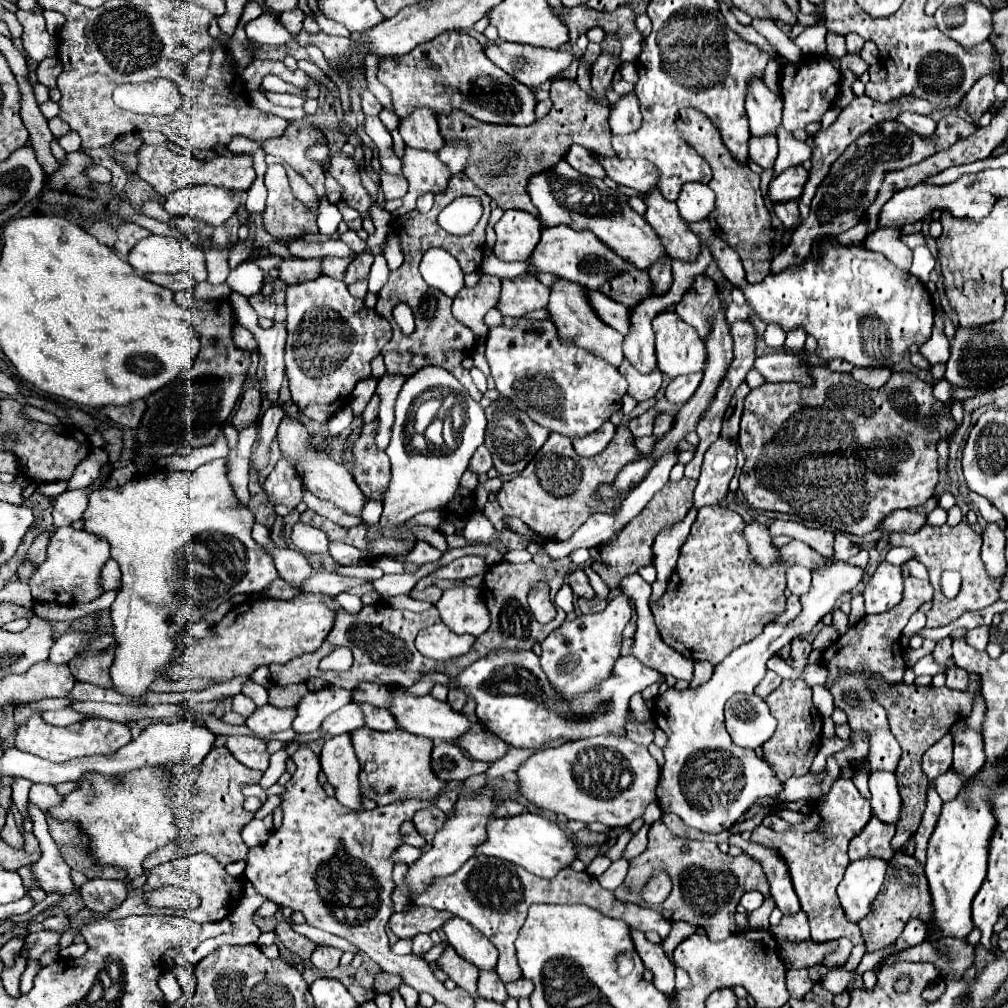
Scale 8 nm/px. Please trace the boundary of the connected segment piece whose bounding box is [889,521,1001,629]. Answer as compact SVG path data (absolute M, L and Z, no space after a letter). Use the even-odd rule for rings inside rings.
M961 521L955 527L941 525L941 527L931 527L925 525L917 533L891 533L889 535L889 545L891 547L909 547L915 551L915 559L921 561L927 571L929 571L929 581L935 587L933 595L933 607L927 613L927 625L929 629L943 627L953 623L961 613L965 611L979 611L999 599L997 591L1001 581L995 579L991 581L985 573L983 561L981 561L981 535L977 535L965 521ZM943 571L959 571L963 581L961 581L961 591L957 593L955 599L945 599L941 591L941 573Z

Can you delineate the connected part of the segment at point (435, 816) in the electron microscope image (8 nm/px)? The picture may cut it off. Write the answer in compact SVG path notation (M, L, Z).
M435 805L417 811L415 817L413 817L413 823L415 823L417 831L425 837L427 843L433 841L433 837L437 835L439 827L445 825L445 821L447 821L447 815L445 815L441 809L437 809Z

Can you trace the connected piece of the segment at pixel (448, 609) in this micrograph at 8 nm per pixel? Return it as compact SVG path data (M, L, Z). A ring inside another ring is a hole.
M457 581L445 589L435 605L441 613L441 621L455 633L471 633L479 637L489 627L489 611L481 599L481 591Z

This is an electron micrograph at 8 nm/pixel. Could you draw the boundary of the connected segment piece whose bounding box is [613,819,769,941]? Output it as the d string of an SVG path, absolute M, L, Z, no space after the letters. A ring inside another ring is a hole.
M659 819L649 829L647 849L639 857L629 861L627 877L613 893L619 901L631 901L643 907L651 907L669 921L683 919L691 925L703 927L709 939L723 941L737 931L733 915L741 895L747 891L761 891L763 897L769 897L769 881L757 859L751 859L751 855L745 855L745 853L731 857L729 853L721 853L715 843L699 843L699 841L685 843L681 837L671 835L665 823ZM683 845L687 845L689 851L683 851ZM659 869L671 877L673 889L665 899L665 903L651 905L643 901L641 889L651 879L653 871L659 871Z

